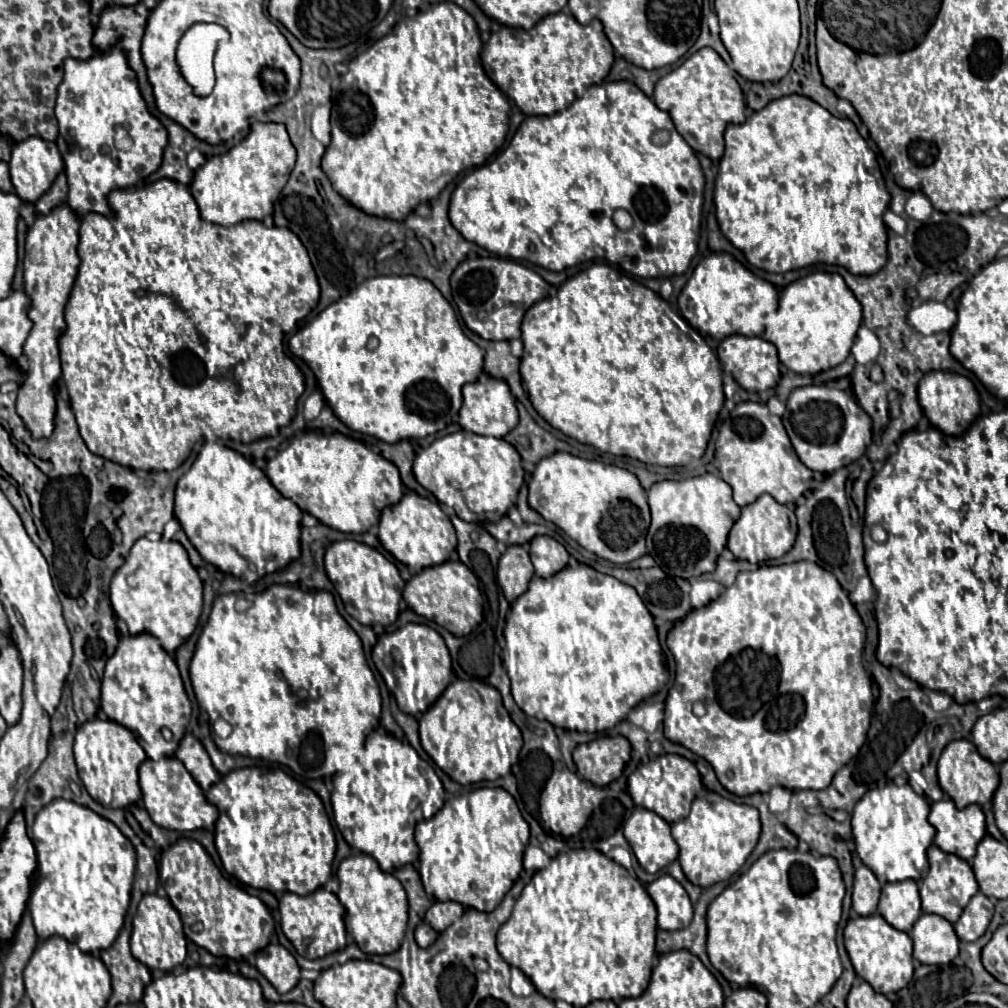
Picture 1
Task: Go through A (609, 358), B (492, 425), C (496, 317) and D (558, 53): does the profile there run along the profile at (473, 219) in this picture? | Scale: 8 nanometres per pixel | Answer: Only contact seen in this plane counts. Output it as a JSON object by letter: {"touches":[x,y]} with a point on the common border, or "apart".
{"A":{"touches":[611,265]},"B":"apart","C":{"touches":[502,257]},"D":{"touches":[566,106]}}

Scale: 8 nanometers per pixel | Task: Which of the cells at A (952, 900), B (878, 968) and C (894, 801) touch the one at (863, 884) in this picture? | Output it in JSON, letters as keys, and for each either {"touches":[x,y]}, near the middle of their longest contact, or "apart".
{"A":"apart","B":{"touches":[864,915]},"C":{"touches":[872,871]}}

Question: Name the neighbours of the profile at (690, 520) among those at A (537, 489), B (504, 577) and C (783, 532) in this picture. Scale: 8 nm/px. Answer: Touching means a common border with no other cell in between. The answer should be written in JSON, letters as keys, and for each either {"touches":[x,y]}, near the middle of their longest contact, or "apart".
{"A":{"touches":[649,512]},"B":"apart","C":{"touches":[732,527]}}

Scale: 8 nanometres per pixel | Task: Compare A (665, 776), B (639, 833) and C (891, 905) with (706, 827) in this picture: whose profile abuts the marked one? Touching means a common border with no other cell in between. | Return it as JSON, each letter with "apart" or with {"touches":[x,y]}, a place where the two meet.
{"A":{"touches":[690,808]},"B":{"touches":[674,840]},"C":"apart"}

